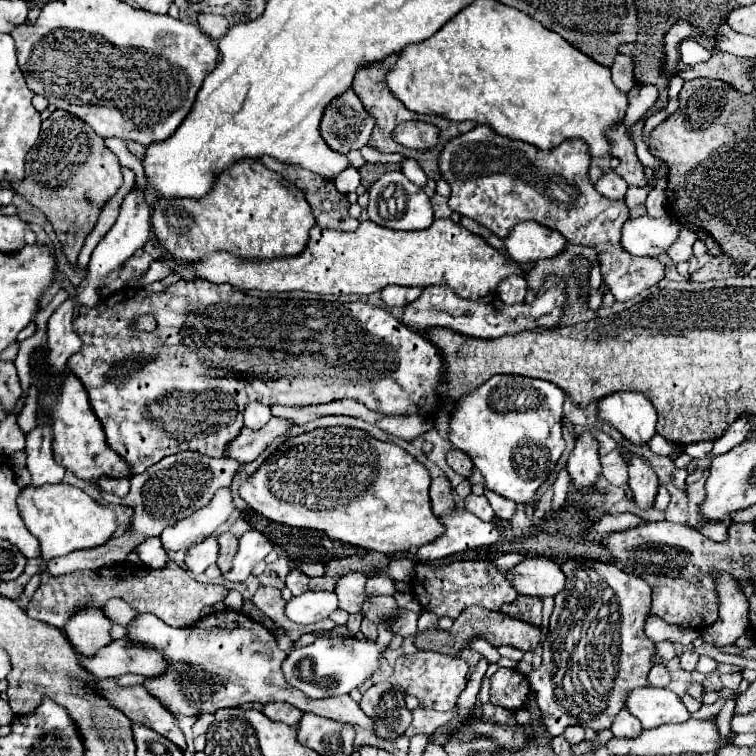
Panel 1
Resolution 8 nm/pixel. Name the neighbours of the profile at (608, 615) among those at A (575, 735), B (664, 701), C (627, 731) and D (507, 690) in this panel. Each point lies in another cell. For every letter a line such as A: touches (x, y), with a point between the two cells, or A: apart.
A: touches (573, 724)
B: touches (633, 690)
C: touches (615, 717)
D: touches (529, 683)

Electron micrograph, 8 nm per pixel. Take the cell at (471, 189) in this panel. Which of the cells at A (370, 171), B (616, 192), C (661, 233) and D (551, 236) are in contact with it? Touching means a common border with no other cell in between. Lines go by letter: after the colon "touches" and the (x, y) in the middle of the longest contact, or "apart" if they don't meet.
A: apart
B: touches (605, 195)
C: touches (628, 251)
D: touches (541, 225)

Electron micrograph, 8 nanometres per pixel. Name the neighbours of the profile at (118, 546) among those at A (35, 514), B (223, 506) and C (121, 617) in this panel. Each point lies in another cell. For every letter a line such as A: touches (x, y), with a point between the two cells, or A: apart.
A: touches (75, 550)
B: touches (193, 512)
C: apart

